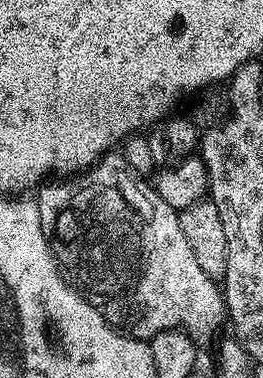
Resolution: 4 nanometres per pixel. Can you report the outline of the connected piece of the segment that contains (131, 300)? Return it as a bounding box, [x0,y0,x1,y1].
[34,153,226,345]

